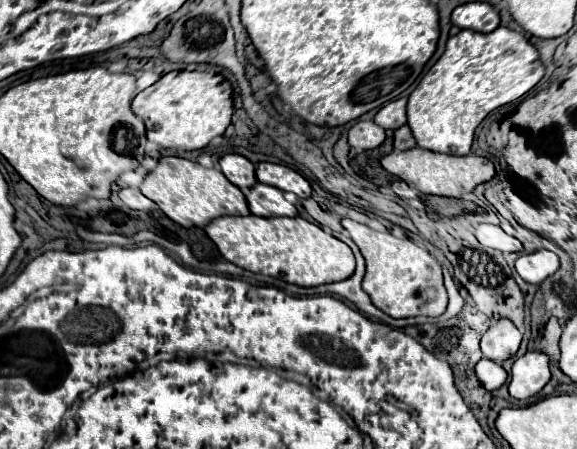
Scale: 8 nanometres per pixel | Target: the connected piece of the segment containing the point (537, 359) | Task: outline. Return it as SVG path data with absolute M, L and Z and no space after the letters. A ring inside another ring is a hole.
M526 351L512 365L512 381L508 385L510 397L530 399L550 381L550 359L540 351Z

